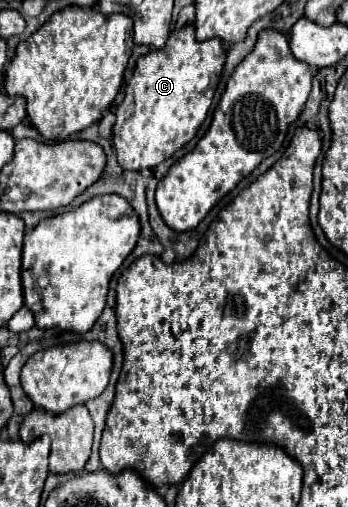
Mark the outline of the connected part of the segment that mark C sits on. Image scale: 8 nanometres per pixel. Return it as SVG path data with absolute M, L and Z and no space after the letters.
M186 24L182 28L176 28L170 32L170 38L164 48L150 50L148 54L140 56L136 62L136 70L126 86L124 102L116 108L116 124L114 124L114 150L118 164L126 170L146 170L154 168L160 162L168 160L176 150L180 150L184 144L188 144L200 124L206 120L206 114L212 104L212 96L216 92L222 68L226 62L226 52L222 48L222 42L218 38L212 40L196 40L194 24Z

